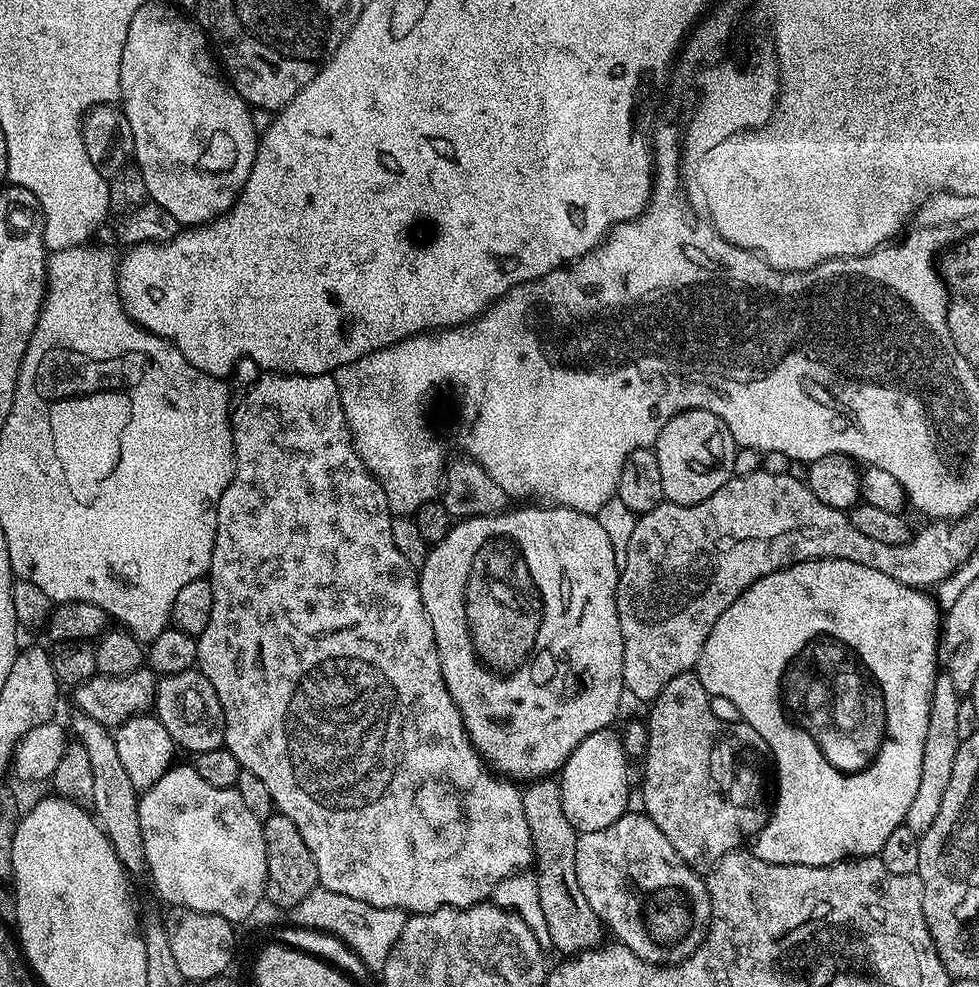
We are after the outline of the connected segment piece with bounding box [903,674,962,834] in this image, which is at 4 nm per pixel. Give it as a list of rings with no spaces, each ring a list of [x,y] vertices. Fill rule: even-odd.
[[[946,674],[937,675],[930,698],[930,722],[926,722],[926,742],[922,742],[922,774],[918,774],[918,790],[910,801],[903,822],[904,826],[917,834],[930,830],[942,806],[942,798],[946,795],[950,774],[954,771],[954,758],[958,758],[961,742],[957,731],[957,713],[961,699],[961,693],[954,690],[954,682],[950,682]]]

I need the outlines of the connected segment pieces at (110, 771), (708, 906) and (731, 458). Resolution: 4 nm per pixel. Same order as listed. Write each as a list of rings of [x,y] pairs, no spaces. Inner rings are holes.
[[[77,711],[70,724],[70,732],[74,735],[75,743],[80,744],[90,754],[90,771],[94,773],[94,798],[90,805],[95,819],[100,828],[108,835],[108,841],[114,846],[114,854],[122,862],[125,872],[135,874],[143,873],[148,867],[146,862],[146,850],[142,842],[142,826],[138,822],[138,790],[130,777],[126,775],[126,769],[118,759],[116,737],[109,729],[102,727],[94,718]]]
[[[625,814],[619,816],[610,826],[606,826],[602,830],[594,830],[593,832],[582,832],[576,837],[576,877],[578,878],[578,886],[582,886],[582,894],[586,894],[586,902],[590,902],[590,910],[594,910],[594,914],[600,919],[601,925],[605,929],[608,928],[613,932],[615,939],[624,947],[629,948],[640,960],[644,960],[648,964],[657,966],[671,966],[680,964],[687,956],[693,956],[696,949],[704,941],[704,934],[708,930],[708,922],[712,919],[712,903],[708,897],[708,886],[703,879],[698,877],[697,869],[692,868],[684,861],[680,855],[674,850],[674,846],[670,846],[670,842],[666,838],[666,834],[662,834],[662,830],[658,830],[658,826],[654,826],[654,822],[646,814],[640,816],[631,816]]]
[[[686,409],[682,414],[670,418],[670,422],[662,426],[662,434],[658,434],[654,451],[658,466],[662,469],[664,499],[670,504],[702,502],[731,480],[737,471],[736,439],[718,414],[704,409]]]

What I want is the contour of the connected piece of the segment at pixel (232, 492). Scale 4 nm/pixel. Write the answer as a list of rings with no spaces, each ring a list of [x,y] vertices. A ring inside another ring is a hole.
[[[264,374],[261,380],[252,384],[252,389],[240,400],[240,405],[231,409],[232,417],[232,445],[236,451],[236,469],[232,472],[232,481],[226,486],[222,498],[218,502],[218,518],[216,519],[216,537],[212,551],[212,566],[210,579],[214,594],[214,610],[210,610],[210,623],[206,630],[197,639],[198,670],[214,686],[214,694],[218,694],[218,702],[224,711],[224,747],[238,758],[241,769],[250,774],[258,774],[262,782],[266,782],[266,790],[270,790],[272,803],[278,809],[279,815],[290,818],[294,826],[298,826],[298,834],[302,834],[302,842],[310,850],[318,870],[319,887],[334,890],[334,894],[346,894],[346,898],[358,898],[358,902],[366,902],[370,906],[379,908],[400,908],[406,914],[433,912],[439,908],[473,908],[475,904],[483,904],[488,896],[497,891],[500,885],[511,881],[512,877],[531,869],[534,864],[530,826],[526,826],[526,810],[522,806],[522,792],[511,779],[497,774],[485,764],[479,752],[472,746],[472,740],[464,728],[464,720],[460,716],[454,698],[450,698],[450,690],[446,690],[446,682],[442,678],[442,666],[438,658],[438,650],[434,642],[434,630],[426,610],[422,606],[420,593],[420,577],[417,569],[402,558],[398,546],[394,546],[392,521],[394,515],[387,504],[387,496],[375,477],[368,472],[362,458],[356,453],[356,445],[352,441],[351,431],[348,429],[346,414],[340,401],[339,388],[336,385],[335,375],[327,376],[290,376],[287,374]]]

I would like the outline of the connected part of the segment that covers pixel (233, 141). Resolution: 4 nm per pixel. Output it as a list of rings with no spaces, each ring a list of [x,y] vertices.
[[[146,2],[136,11],[134,18],[130,18],[130,30],[126,30],[126,46],[122,46],[122,70],[120,71],[120,99],[122,113],[129,123],[130,131],[134,138],[135,155],[134,164],[139,168],[142,178],[146,182],[146,190],[151,203],[156,204],[166,214],[176,219],[180,226],[199,226],[207,224],[218,216],[229,212],[240,196],[241,190],[250,178],[250,170],[254,166],[256,146],[258,143],[258,128],[252,121],[253,109],[236,93],[236,89],[222,75],[213,53],[210,51],[210,41],[203,31],[179,7],[171,8],[168,4],[152,4]]]

